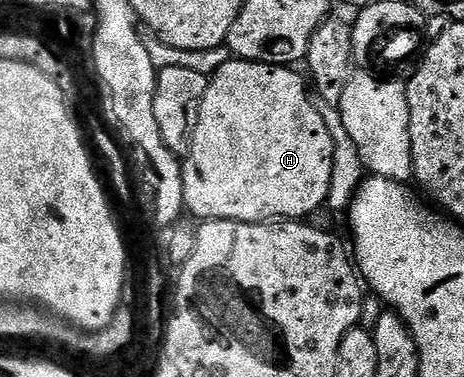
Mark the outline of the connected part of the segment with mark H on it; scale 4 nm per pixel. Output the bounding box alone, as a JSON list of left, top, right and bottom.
[182,59,334,223]

